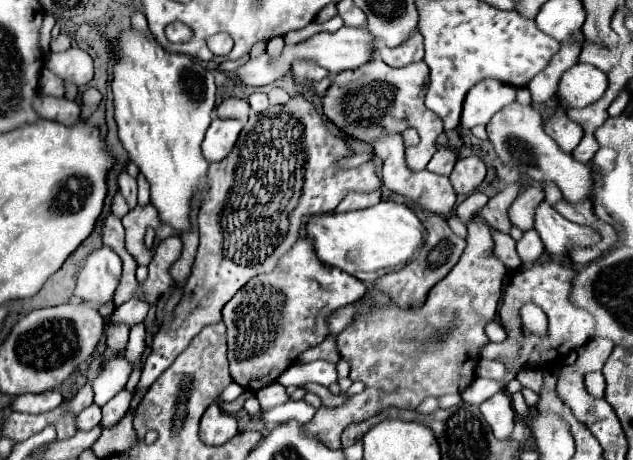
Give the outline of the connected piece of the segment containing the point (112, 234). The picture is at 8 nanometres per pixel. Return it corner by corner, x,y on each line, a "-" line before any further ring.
109,214
103,222
103,244
111,246
119,256
131,256
125,248
125,236
123,236
123,226
120,218
115,218

